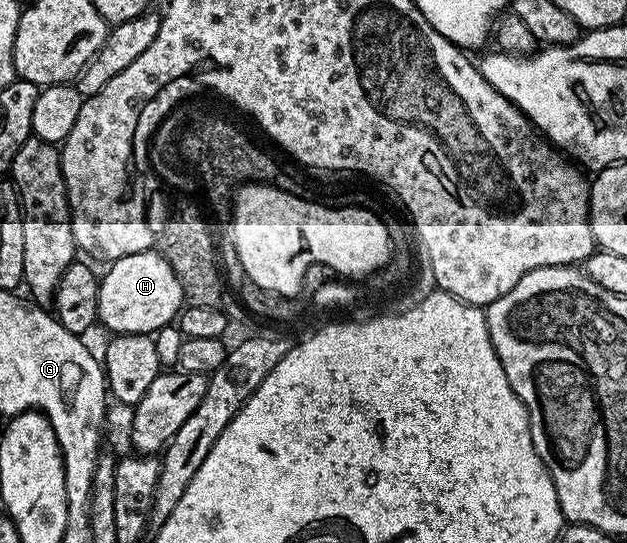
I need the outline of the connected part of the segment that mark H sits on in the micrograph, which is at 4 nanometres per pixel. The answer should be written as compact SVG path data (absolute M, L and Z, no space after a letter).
M157 249L136 252L135 255L113 259L109 263L106 275L101 275L98 283L98 322L110 329L111 335L116 334L149 334L151 336L171 325L179 317L184 306L182 285L172 272L172 264Z

